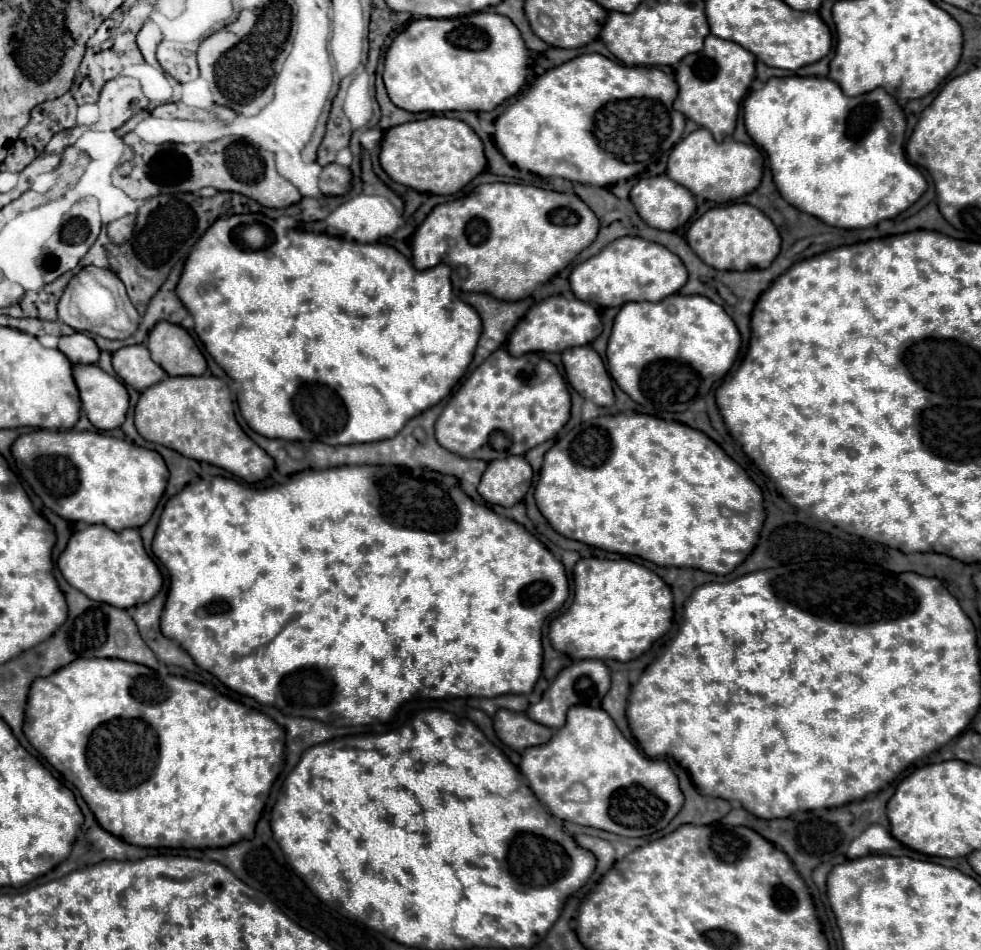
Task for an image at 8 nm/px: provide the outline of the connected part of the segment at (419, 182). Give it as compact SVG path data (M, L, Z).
M441 115L387 129L379 159L383 171L393 181L433 195L455 195L487 167L483 143L475 131L465 121Z

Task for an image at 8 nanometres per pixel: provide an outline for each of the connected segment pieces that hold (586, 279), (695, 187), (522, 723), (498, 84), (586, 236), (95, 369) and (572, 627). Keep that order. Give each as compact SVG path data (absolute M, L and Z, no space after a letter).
M621 237L609 243L599 255L577 265L569 277L577 299L595 307L621 307L629 301L661 301L669 293L679 293L687 283L687 269L677 255L659 243L641 237Z
M697 129L673 147L669 155L667 177L677 181L679 185L685 185L693 195L703 197L707 201L733 203L759 187L763 175L761 165L763 155L755 145L745 145L737 141L717 143L709 129Z
M499 709L493 717L493 723L497 737L515 751L523 751L533 745L543 745L553 735L549 727L531 721L525 713L515 713L507 709Z
M481 11L453 19L413 19L393 39L385 53L383 83L389 99L411 113L445 111L493 111L503 101L515 97L527 79L527 45L515 23L499 13Z
M489 183L489 185L479 185L475 189L475 193L469 195L469 197L465 197L465 199L455 199L455 201L437 205L427 215L427 219L419 225L419 229L413 235L413 267L415 269L431 269L431 267L435 267L439 263L445 263L445 265L449 265L453 269L453 275L451 275L453 287L457 287L461 291L471 291L471 293L487 293L487 295L491 295L495 299L501 299L501 301L519 301L519 299L525 299L525 297L533 295L533 291L539 285L551 281L559 271L563 271L585 247L589 247L595 241L597 231L599 231L599 219L595 217L595 213L577 195L557 193L557 191L549 191L549 189L541 189L541 187L533 187L533 185Z
M73 365L73 377L75 377L75 383L81 393L83 411L87 413L89 421L97 429L109 431L109 429L117 429L125 423L125 415L129 409L129 393L121 381L107 375L99 365Z
M581 559L573 569L575 597L569 611L549 625L553 649L571 659L631 661L671 629L673 593L651 569L629 559Z

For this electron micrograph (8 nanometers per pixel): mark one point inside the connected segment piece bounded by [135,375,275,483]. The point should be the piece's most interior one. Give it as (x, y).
(194, 415)

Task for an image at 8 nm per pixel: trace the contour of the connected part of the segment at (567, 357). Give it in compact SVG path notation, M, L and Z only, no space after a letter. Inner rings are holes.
M585 345L577 349L567 349L563 353L563 367L569 383L573 371L573 389L583 399L589 399L601 407L611 407L615 403L611 377L603 365L603 359L593 347Z

